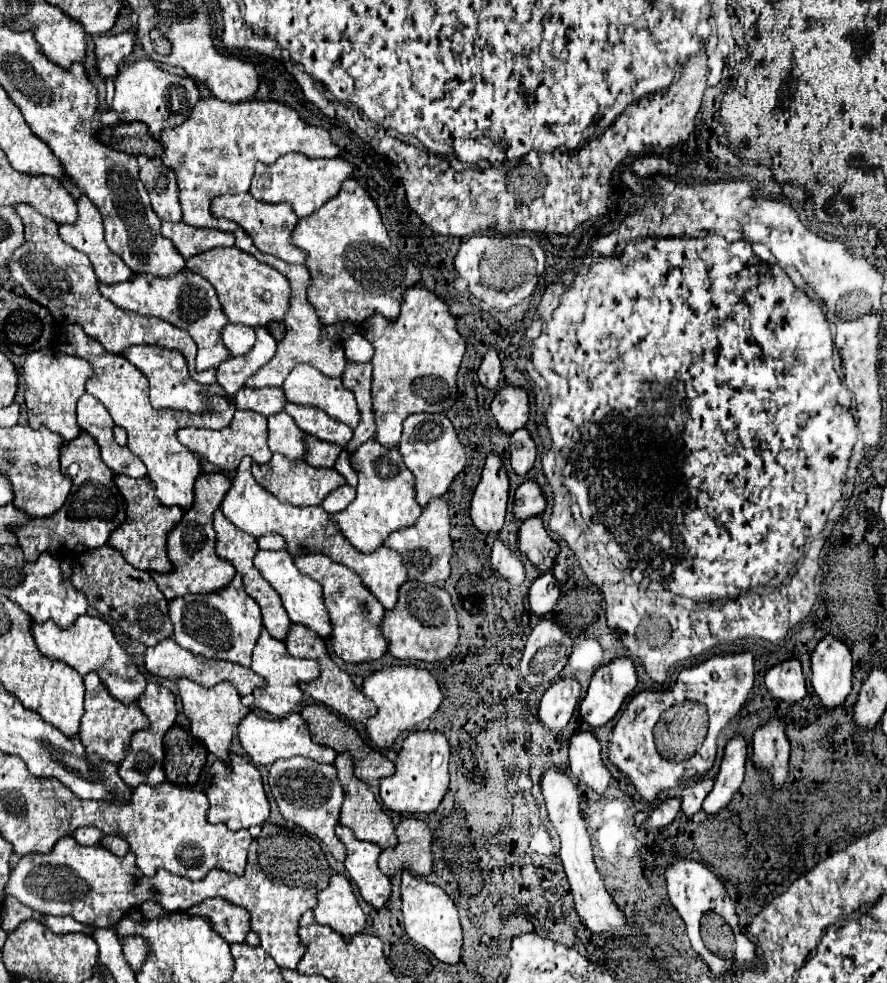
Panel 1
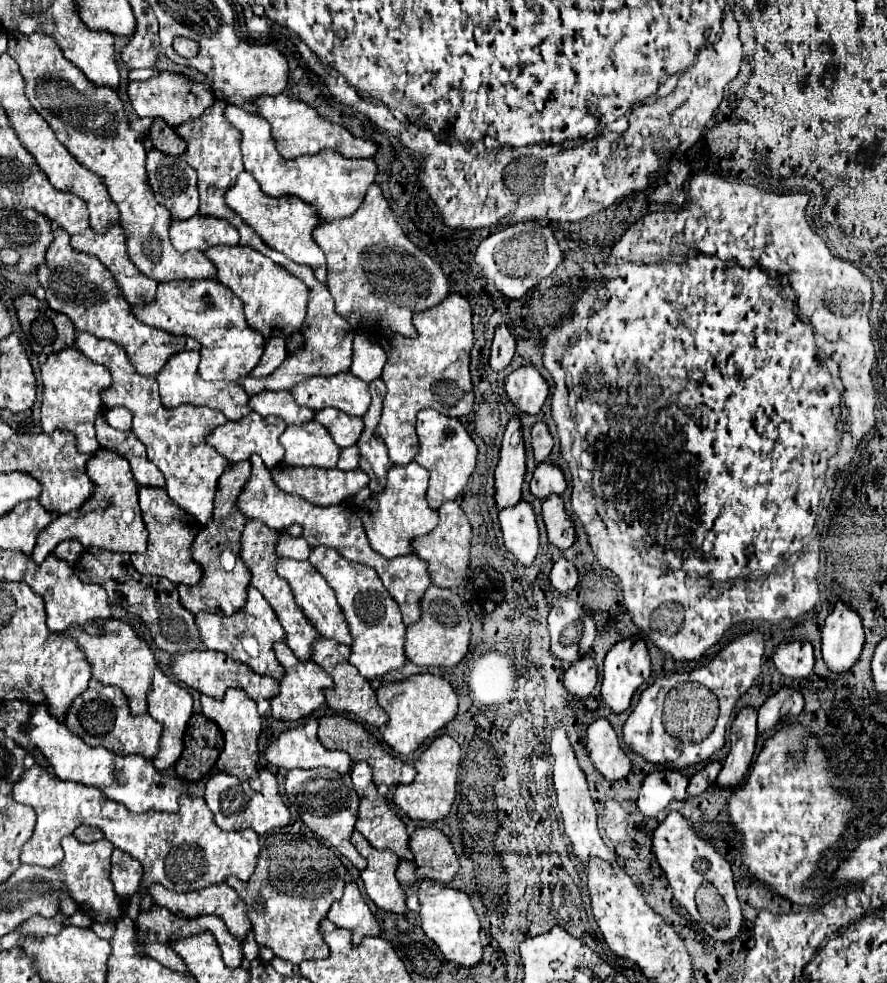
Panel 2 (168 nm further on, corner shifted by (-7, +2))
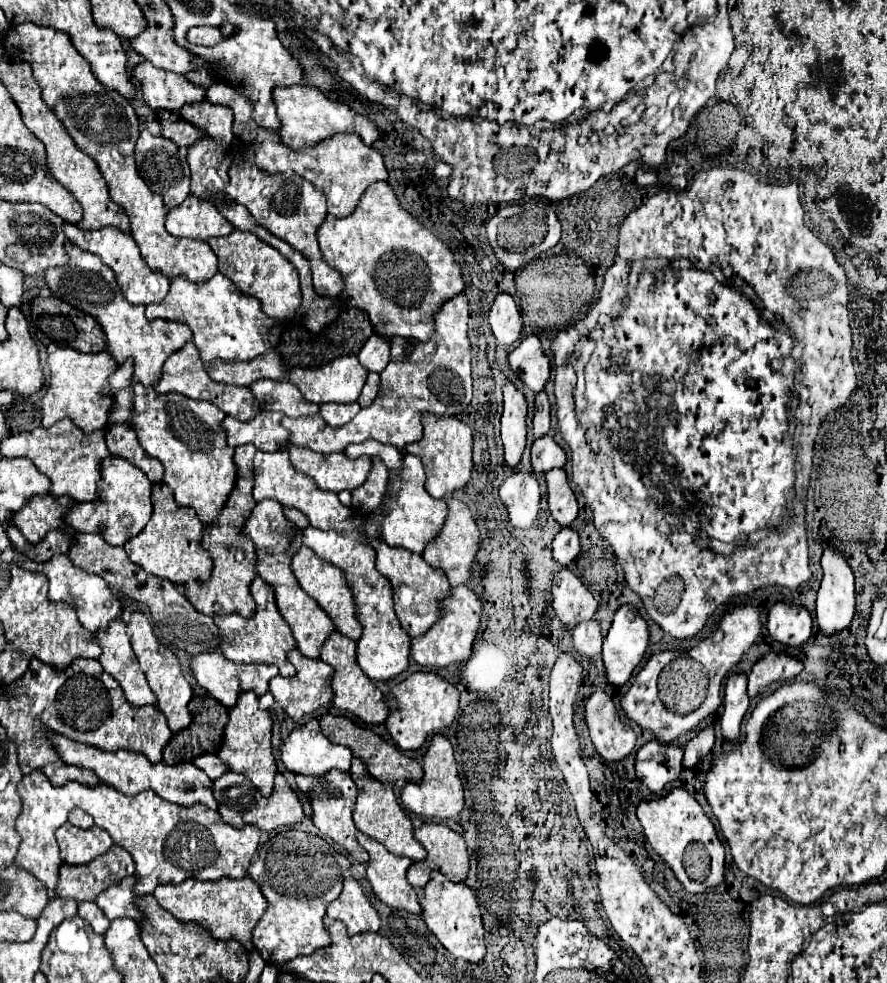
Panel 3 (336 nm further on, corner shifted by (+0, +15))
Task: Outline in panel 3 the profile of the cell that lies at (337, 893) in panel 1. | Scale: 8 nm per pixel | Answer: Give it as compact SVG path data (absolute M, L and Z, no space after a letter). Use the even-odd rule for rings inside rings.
M353 877L343 881L343 891L333 903L329 903L327 915L343 921L349 929L349 935L379 929L379 915Z

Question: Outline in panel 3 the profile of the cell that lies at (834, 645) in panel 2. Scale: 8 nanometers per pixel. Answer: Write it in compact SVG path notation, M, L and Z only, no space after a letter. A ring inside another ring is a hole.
M825 549L821 557L823 567L823 581L817 591L817 623L823 635L839 635L841 631L851 627L855 615L855 585L853 585L853 571L847 565L845 557L833 549Z

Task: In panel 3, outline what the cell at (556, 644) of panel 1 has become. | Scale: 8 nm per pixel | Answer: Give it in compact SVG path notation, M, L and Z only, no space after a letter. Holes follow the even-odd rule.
M561 569L559 573L555 573L551 593L551 609L567 631L577 627L581 621L591 621L599 605L581 583L581 579L569 569Z

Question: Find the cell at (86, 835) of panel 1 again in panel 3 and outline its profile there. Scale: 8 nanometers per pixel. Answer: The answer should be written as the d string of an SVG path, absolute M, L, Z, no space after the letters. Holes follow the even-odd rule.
M73 809L69 813L69 823L75 825L75 827L83 827L83 829L89 829L93 825L93 817L89 813L85 813L83 809Z

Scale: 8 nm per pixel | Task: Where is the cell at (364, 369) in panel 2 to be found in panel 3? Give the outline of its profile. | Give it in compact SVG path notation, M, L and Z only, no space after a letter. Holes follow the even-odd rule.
M373 333L367 343L363 345L363 349L359 351L359 363L367 369L367 371L377 371L381 373L385 369L385 365L389 363L389 341L377 333Z

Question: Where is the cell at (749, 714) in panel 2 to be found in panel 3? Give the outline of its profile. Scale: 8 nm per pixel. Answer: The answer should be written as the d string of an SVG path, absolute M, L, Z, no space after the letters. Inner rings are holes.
M731 675L725 685L725 707L721 715L721 733L725 741L737 741L741 737L741 723L747 709L747 675Z

